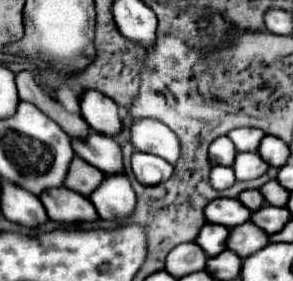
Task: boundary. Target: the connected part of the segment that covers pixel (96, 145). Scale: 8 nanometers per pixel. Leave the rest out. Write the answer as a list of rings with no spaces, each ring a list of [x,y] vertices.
[[[92,133],[90,139],[82,139],[82,141],[72,139],[72,147],[78,157],[86,159],[90,165],[94,165],[96,169],[100,169],[106,175],[124,173],[122,151],[114,139]]]

